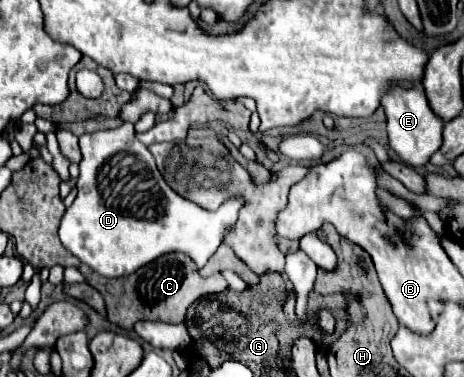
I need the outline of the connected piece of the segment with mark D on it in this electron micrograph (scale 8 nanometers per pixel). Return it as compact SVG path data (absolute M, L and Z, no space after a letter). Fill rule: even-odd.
M123 123L111 131L95 131L85 133L79 137L79 145L83 151L83 159L79 163L79 181L77 181L77 199L65 211L59 239L81 263L89 265L93 271L101 273L103 277L123 277L135 273L139 267L151 263L153 259L161 257L161 253L183 251L193 257L197 267L203 267L207 259L217 251L225 233L235 225L239 209L245 205L243 197L229 197L217 211L207 211L197 203L177 195L161 177L155 157L149 149L137 141L133 123Z

